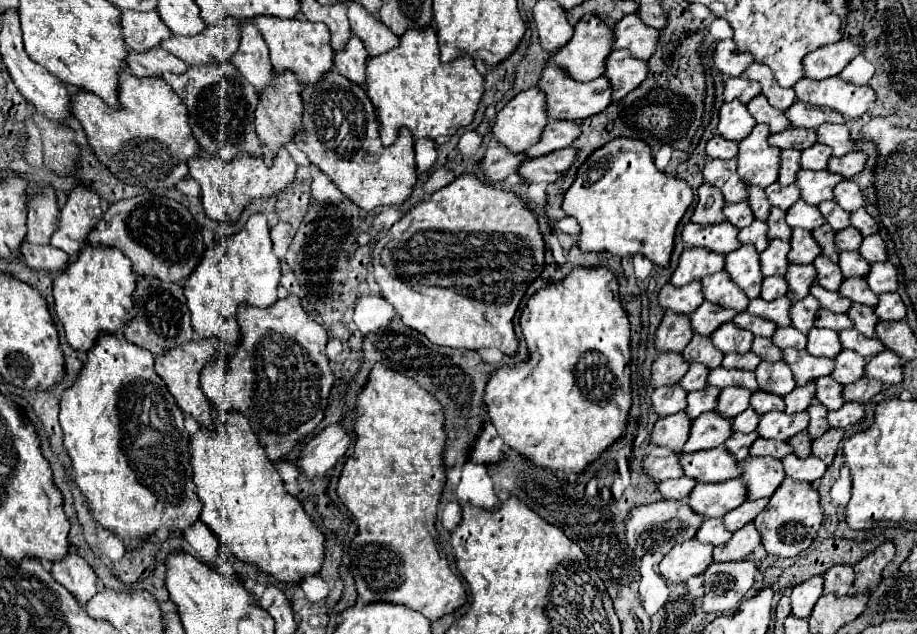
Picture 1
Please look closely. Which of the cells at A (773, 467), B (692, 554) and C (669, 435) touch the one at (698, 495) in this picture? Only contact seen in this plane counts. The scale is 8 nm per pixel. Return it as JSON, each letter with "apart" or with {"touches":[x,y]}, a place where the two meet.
{"A":{"touches":[744,487]},"B":"apart","C":"apart"}

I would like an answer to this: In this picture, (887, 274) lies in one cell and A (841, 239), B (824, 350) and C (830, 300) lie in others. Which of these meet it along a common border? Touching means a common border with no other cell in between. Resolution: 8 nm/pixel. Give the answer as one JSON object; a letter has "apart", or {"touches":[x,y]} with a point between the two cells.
{"A":"apart","B":"apart","C":"apart"}

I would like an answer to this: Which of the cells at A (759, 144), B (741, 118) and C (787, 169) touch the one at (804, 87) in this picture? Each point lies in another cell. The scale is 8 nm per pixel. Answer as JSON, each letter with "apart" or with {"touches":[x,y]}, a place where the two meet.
{"A":"apart","B":"apart","C":"apart"}

